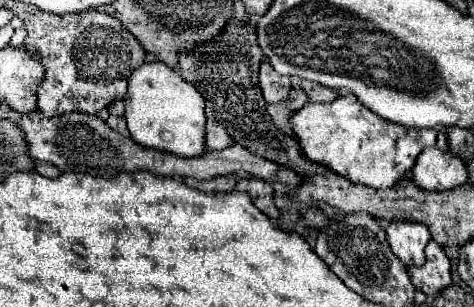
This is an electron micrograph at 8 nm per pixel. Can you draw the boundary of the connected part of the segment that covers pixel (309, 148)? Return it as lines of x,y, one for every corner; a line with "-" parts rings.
354,94
338,96
330,104
310,102
290,118
290,126
300,140
302,152
310,160
332,168
356,184
372,188
392,188
406,172
412,170
414,160
426,146
436,146
444,152
450,150
446,134
438,130
402,128
400,124
382,120

